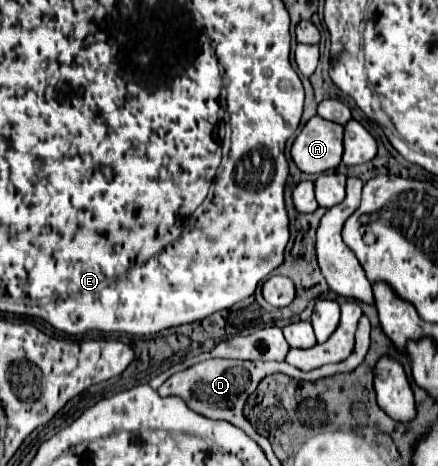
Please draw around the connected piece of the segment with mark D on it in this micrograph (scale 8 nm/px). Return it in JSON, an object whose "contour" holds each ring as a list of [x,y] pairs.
{"contour":[[[367,316],[361,318],[359,322],[359,330],[355,334],[355,350],[351,352],[351,356],[339,364],[331,364],[331,366],[321,366],[319,370],[311,370],[311,372],[303,372],[303,370],[297,370],[293,366],[289,366],[287,362],[249,362],[249,360],[205,360],[205,362],[199,362],[183,372],[177,372],[173,374],[169,380],[165,380],[165,384],[157,390],[161,396],[179,396],[185,400],[185,404],[195,410],[197,414],[205,416],[205,418],[211,418],[211,420],[227,420],[243,430],[247,430],[247,418],[243,414],[243,406],[247,402],[247,398],[255,392],[257,384],[269,376],[269,374],[275,374],[275,372],[281,372],[281,374],[287,374],[291,378],[297,378],[297,380],[319,380],[319,378],[327,378],[327,376],[333,376],[333,374],[339,374],[339,372],[353,372],[363,360],[365,360],[365,354],[369,350],[369,332],[371,332],[371,326],[369,326],[369,320]]]}

